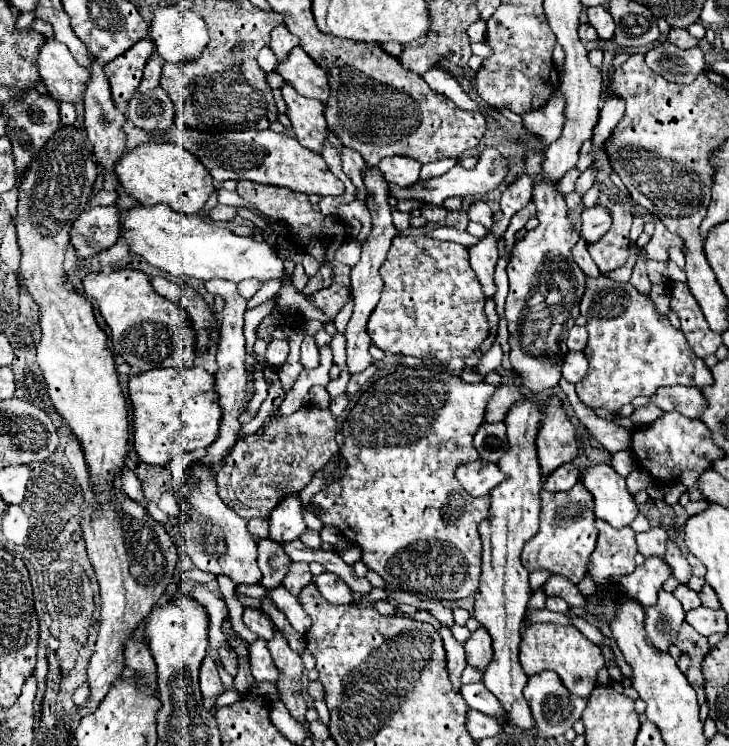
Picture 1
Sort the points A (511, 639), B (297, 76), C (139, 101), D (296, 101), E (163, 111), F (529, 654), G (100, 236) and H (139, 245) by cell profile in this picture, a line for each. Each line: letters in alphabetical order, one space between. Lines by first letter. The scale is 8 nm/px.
A
B
C E
D
F
G
H

